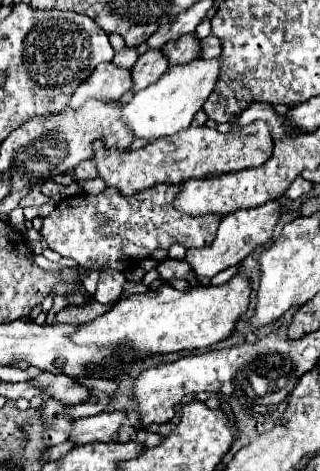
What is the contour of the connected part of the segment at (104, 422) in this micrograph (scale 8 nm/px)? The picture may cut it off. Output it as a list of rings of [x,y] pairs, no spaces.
[[[102,412],[96,416],[72,420],[72,432],[68,440],[76,446],[88,442],[110,442],[116,438],[124,418],[124,412]]]

